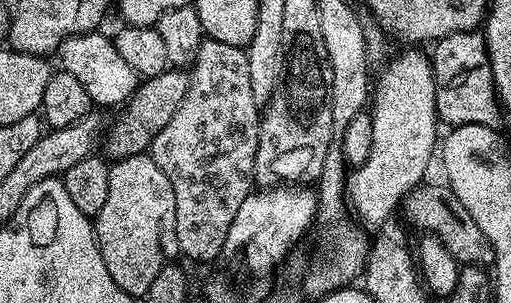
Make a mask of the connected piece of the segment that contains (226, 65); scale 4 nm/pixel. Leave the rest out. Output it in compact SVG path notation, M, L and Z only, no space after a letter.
M204 38L199 43L199 51L189 74L191 84L185 93L185 101L181 101L181 109L177 109L177 113L173 113L169 125L165 125L165 129L161 129L161 133L157 133L157 137L150 145L149 154L153 161L157 161L161 173L165 173L165 177L169 177L169 185L173 185L173 197L177 201L177 245L179 246L179 255L182 258L192 259L195 263L211 263L215 258L220 258L223 255L223 246L225 245L225 237L229 233L229 225L233 225L233 217L237 217L237 209L241 209L241 201L245 201L245 197L252 194L253 186L251 187L251 183L256 182L255 154L257 153L257 141L259 140L261 105L257 101L253 101L253 88L251 88L249 82L249 61L247 60L247 52L242 47L225 45L221 41Z

